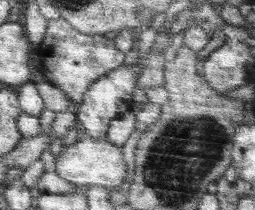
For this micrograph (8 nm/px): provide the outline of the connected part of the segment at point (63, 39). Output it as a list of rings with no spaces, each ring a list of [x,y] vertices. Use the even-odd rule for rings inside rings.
[[[63,19],[50,20],[45,41],[37,47],[41,53],[42,71],[47,81],[68,94],[76,105],[84,100],[85,93],[93,83],[113,69],[120,68],[126,53],[104,34],[86,34],[69,25]]]

